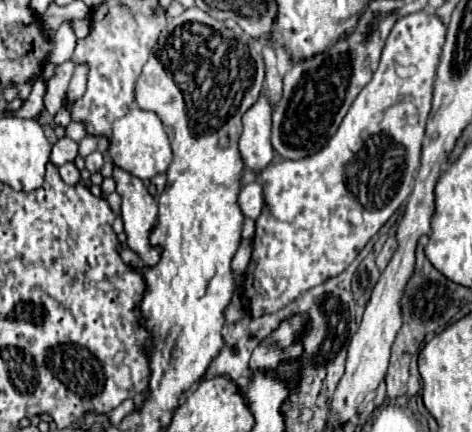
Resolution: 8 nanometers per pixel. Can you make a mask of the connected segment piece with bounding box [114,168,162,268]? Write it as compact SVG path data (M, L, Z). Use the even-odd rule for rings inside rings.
M114 168L114 180L116 180L116 192L122 196L122 220L124 220L124 232L128 236L126 244L132 252L136 252L140 256L142 266L152 268L160 262L160 254L162 254L160 246L150 244L150 234L152 234L156 220L158 220L156 200L150 196L150 192L142 184L142 180L138 180L136 176L130 176L128 172L122 172L120 168Z

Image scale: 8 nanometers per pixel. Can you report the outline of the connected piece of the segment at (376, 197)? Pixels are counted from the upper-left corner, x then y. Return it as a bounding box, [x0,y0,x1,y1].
[244,12,446,318]

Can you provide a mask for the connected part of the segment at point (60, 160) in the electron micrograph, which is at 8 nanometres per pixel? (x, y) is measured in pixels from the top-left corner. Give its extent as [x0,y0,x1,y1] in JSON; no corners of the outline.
[50,138,78,166]

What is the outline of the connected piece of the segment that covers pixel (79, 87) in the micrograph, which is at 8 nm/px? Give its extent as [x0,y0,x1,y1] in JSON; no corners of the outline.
[66,64,88,104]

